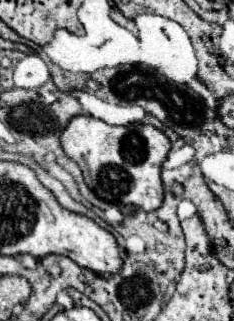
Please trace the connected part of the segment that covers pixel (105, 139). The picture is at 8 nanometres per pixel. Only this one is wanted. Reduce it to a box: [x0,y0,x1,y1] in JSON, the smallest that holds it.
[61,115,171,211]

